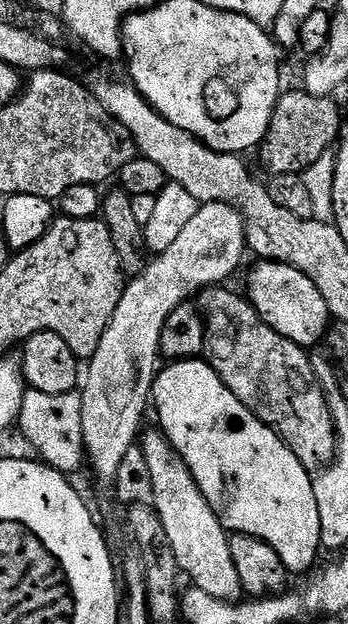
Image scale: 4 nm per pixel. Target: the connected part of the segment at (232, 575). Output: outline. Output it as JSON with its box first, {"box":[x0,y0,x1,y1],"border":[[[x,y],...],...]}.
{"box":[139,430,243,604],"border":[[[160,430],[148,432],[146,431],[140,437],[139,446],[143,450],[143,458],[147,458],[147,470],[151,474],[152,507],[157,512],[159,519],[162,520],[180,571],[186,577],[189,575],[190,581],[188,583],[192,587],[211,594],[211,598],[222,600],[228,604],[238,603],[242,599],[243,593],[239,582],[239,570],[235,570],[235,558],[231,558],[230,533],[226,532],[224,526],[219,522],[215,510],[211,510],[207,498],[203,498],[199,486],[187,466],[187,462],[183,462],[183,458],[175,450],[175,446],[171,446],[171,442],[164,432]]]}

